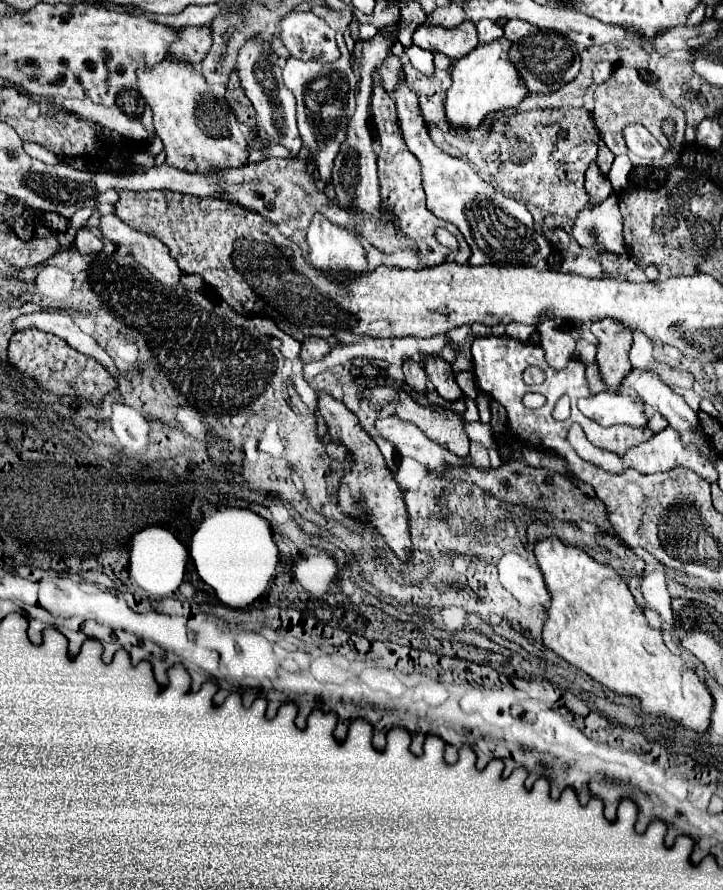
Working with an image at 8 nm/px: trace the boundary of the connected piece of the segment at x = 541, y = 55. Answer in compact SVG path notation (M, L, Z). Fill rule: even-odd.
M513 19L505 23L505 37L513 41L509 55L517 65L529 93L557 91L561 85L573 81L579 73L579 53L575 49L575 43L567 37L561 37L561 33L549 33L549 29L537 29L527 21Z

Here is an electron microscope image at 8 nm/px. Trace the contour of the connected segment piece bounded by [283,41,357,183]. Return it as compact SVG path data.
M339 41L341 45L341 61L335 61L331 65L323 65L321 61L301 61L295 57L289 57L283 67L283 79L287 89L293 91L297 99L297 127L303 139L303 145L311 147L311 159L317 165L321 181L331 179L333 159L337 155L337 149L341 141L345 141L345 125L347 117L355 109L355 89L357 89L357 77L349 65L347 59L351 59L351 53L345 47L345 41Z

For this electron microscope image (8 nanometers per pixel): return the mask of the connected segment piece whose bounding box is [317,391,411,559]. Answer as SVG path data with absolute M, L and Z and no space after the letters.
M319 391L317 409L323 415L325 423L329 425L329 437L337 443L343 443L349 449L353 469L343 477L339 489L339 509L363 523L371 523L387 541L387 545L395 551L399 559L407 559L411 553L411 539L409 539L409 525L407 525L407 511L403 503L403 495L385 465L385 459L377 447L377 443L367 435L361 427L359 419L343 405L343 401L333 399L329 393Z

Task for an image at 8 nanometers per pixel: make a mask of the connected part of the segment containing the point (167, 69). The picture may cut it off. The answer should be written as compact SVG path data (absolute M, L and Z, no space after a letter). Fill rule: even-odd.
M165 57L153 67L137 69L139 91L147 105L153 109L153 125L157 137L165 145L167 163L179 169L201 171L209 165L237 167L247 163L247 139L241 133L237 119L225 99L217 99L205 77L195 71L189 61Z

